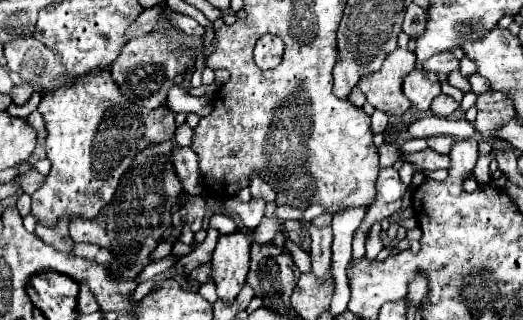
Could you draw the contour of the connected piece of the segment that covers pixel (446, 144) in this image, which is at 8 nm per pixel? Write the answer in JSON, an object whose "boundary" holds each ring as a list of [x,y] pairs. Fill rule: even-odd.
{"boundary":[[[432,136],[432,138],[428,138],[428,148],[436,150],[438,154],[448,154],[452,144],[454,144],[454,138],[450,138],[450,136]]]}

